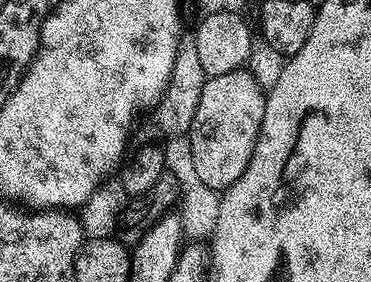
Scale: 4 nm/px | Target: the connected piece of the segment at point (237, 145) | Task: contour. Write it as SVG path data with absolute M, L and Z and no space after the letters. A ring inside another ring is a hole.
M244 68L230 70L230 74L208 77L202 86L202 99L194 114L194 122L186 134L194 158L195 173L203 185L216 193L234 186L242 178L242 170L254 154L262 118L266 114L266 89Z

